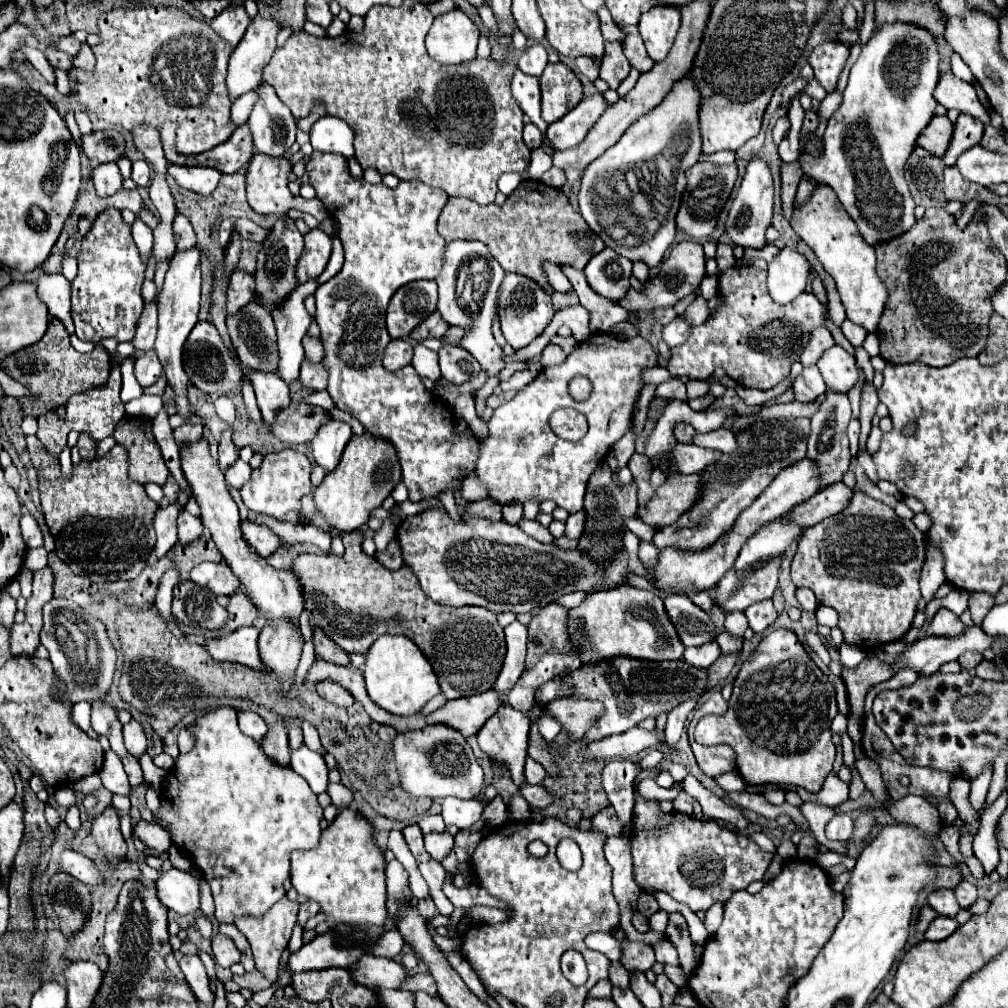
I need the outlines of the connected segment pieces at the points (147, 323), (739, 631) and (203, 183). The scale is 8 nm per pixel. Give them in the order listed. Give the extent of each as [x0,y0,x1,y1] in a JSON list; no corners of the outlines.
[[136,303,156,351],[724,611,748,638],[168,165,220,195]]

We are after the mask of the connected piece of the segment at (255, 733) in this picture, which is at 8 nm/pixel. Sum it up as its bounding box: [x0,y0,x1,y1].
[238,709,268,741]

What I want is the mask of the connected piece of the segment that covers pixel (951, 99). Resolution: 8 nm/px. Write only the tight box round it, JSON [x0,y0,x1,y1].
[934,73,990,123]

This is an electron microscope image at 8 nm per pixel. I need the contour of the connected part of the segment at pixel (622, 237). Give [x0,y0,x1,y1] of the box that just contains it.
[580,77,702,267]

